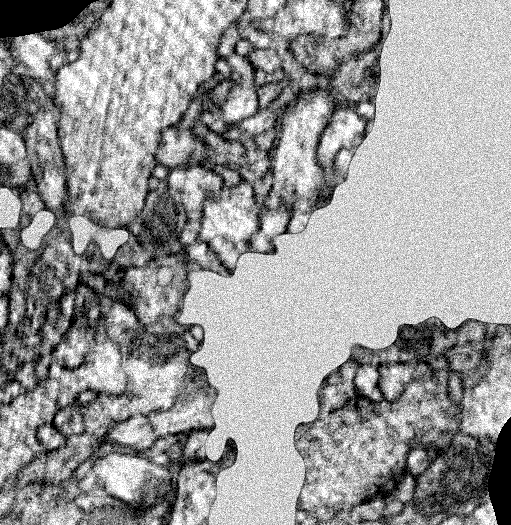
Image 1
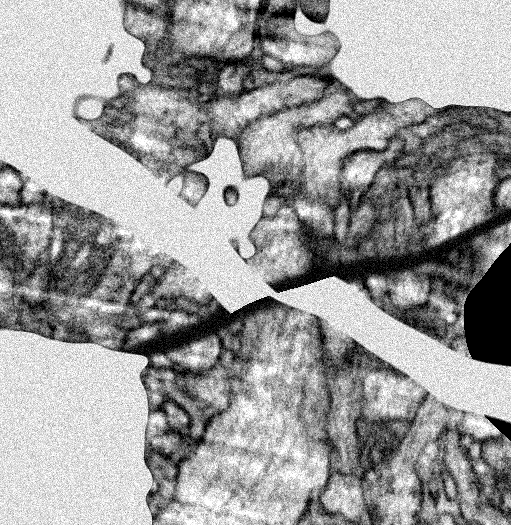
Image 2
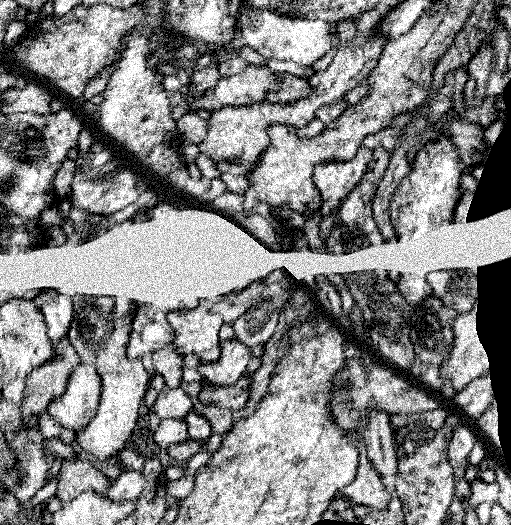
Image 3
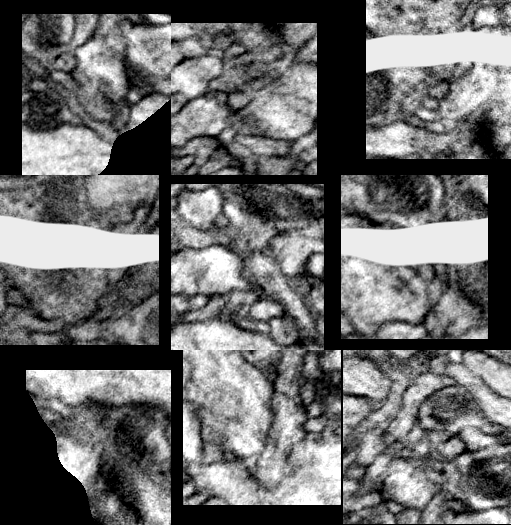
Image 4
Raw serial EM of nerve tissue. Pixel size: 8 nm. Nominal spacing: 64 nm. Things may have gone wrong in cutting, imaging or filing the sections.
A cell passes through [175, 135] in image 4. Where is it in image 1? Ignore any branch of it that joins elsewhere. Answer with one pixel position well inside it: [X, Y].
[226, 221]

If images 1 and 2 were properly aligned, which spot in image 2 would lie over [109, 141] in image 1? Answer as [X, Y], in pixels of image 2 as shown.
[280, 393]

